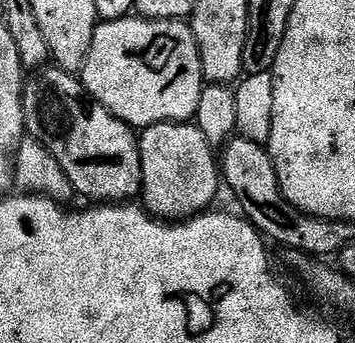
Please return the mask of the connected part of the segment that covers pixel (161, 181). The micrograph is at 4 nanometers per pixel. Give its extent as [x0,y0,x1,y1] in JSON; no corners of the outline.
[138,122,222,220]

